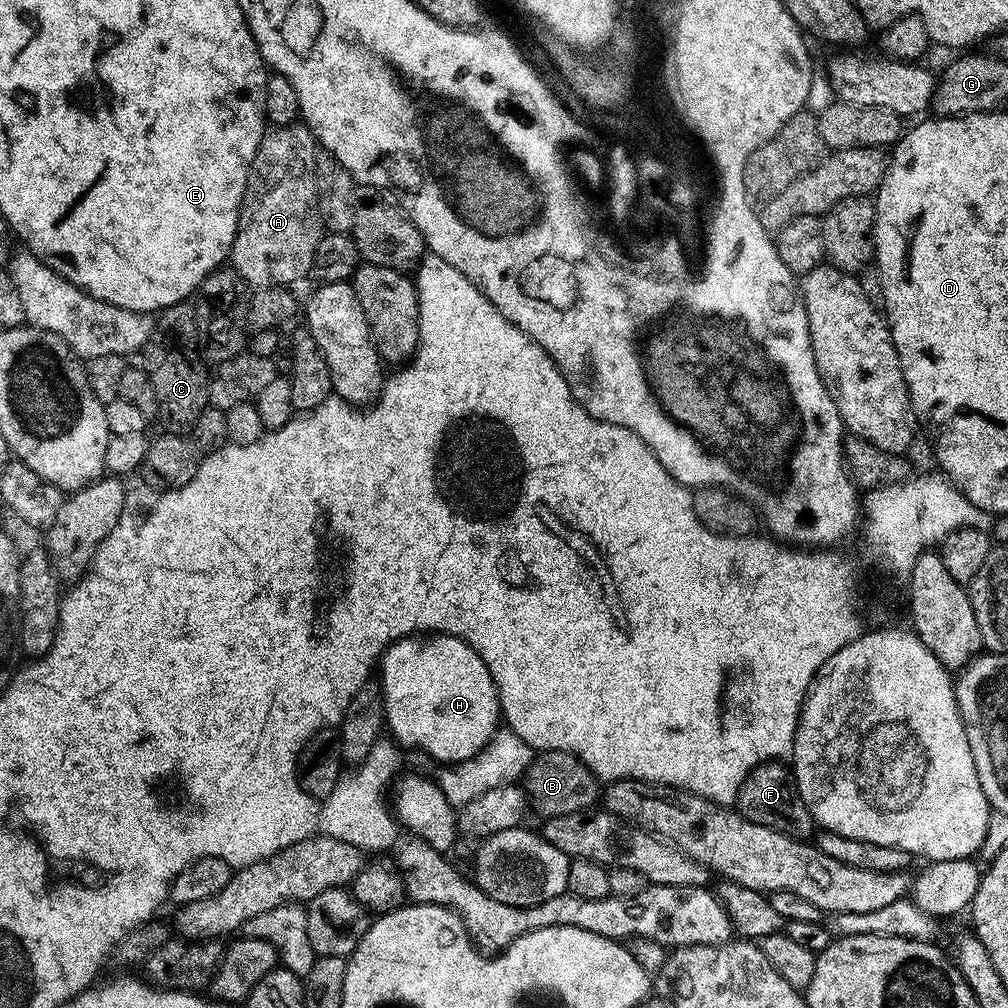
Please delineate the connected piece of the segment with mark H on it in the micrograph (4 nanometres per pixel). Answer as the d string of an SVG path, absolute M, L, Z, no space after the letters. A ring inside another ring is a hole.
M432 634L427 638L397 640L379 661L378 672L379 668L378 683L383 692L386 728L388 732L392 731L391 739L405 749L421 748L436 760L459 762L474 759L501 727L500 693L490 670L479 654L457 636Z

